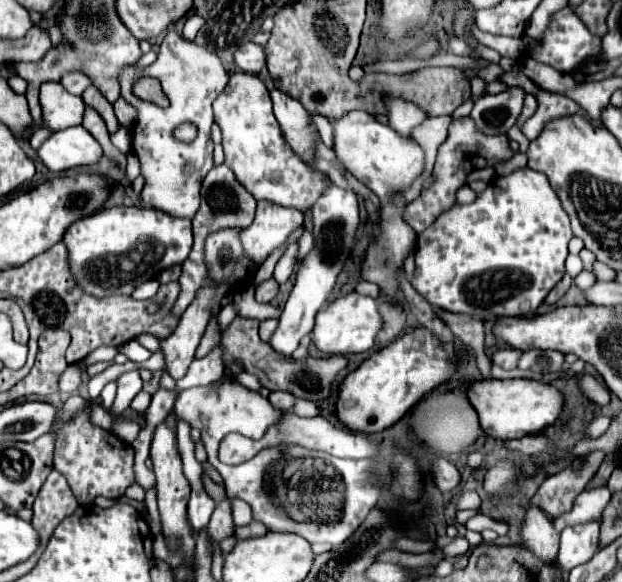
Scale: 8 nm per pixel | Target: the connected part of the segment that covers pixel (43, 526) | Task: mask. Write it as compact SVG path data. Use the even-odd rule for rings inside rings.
M52 469L34 501L32 523L40 529L40 535L44 535L44 539L48 541L56 525L70 517L78 509L78 505L80 503L72 493L66 477Z

